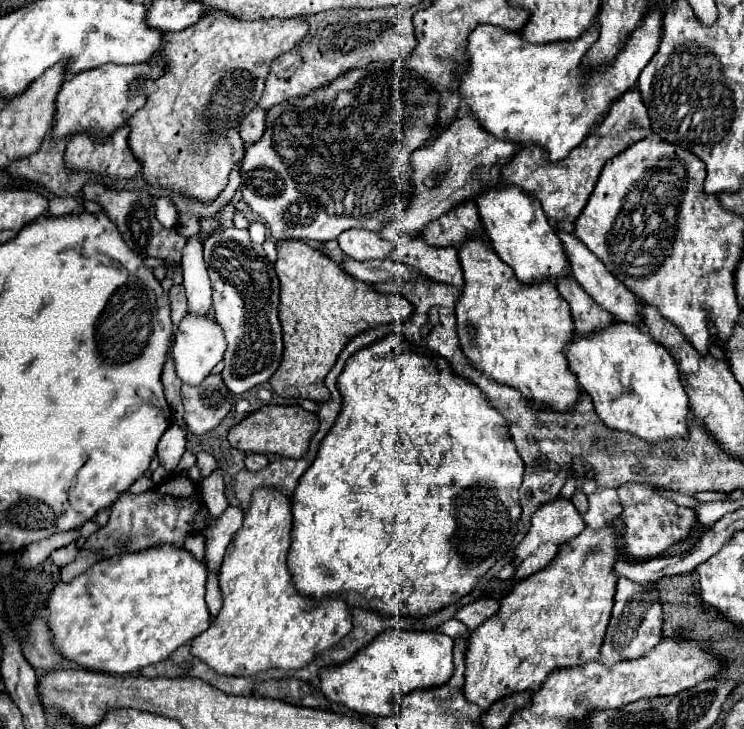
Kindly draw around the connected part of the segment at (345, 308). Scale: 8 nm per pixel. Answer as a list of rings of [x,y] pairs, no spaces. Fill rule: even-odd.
[[[281,241],[277,243],[277,261],[275,271],[281,281],[281,297],[279,297],[279,321],[283,329],[283,359],[273,377],[269,379],[273,393],[285,399],[309,399],[309,401],[327,401],[329,393],[323,385],[325,375],[335,365],[339,351],[347,341],[361,331],[367,331],[375,325],[407,319],[413,313],[413,305],[407,303],[401,295],[391,293],[377,293],[371,285],[353,279],[349,273],[345,273],[335,261],[331,261],[327,255],[319,253],[317,249],[309,247],[303,241]]]

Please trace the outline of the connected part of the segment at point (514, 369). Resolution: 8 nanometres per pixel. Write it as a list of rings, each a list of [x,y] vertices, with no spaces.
[[[469,237],[457,249],[465,275],[463,295],[457,301],[457,333],[463,353],[493,379],[519,389],[535,409],[553,407],[569,411],[579,397],[577,377],[571,373],[563,347],[575,329],[567,301],[559,297],[553,281],[523,285],[515,281],[509,265],[491,249],[485,237]]]

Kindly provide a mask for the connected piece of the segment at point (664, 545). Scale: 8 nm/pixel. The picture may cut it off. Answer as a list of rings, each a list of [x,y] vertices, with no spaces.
[[[629,485],[619,487],[619,499],[623,505],[621,519],[625,523],[625,543],[627,553],[637,559],[651,559],[663,555],[673,543],[685,539],[691,527],[697,523],[695,511],[689,507],[679,507],[677,503],[665,499],[655,491],[653,485]]]

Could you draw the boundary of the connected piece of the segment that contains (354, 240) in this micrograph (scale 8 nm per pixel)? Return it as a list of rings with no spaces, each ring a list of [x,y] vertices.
[[[347,229],[337,239],[343,253],[357,261],[367,259],[387,259],[391,249],[395,247],[391,241],[383,241],[379,233],[367,229]]]

